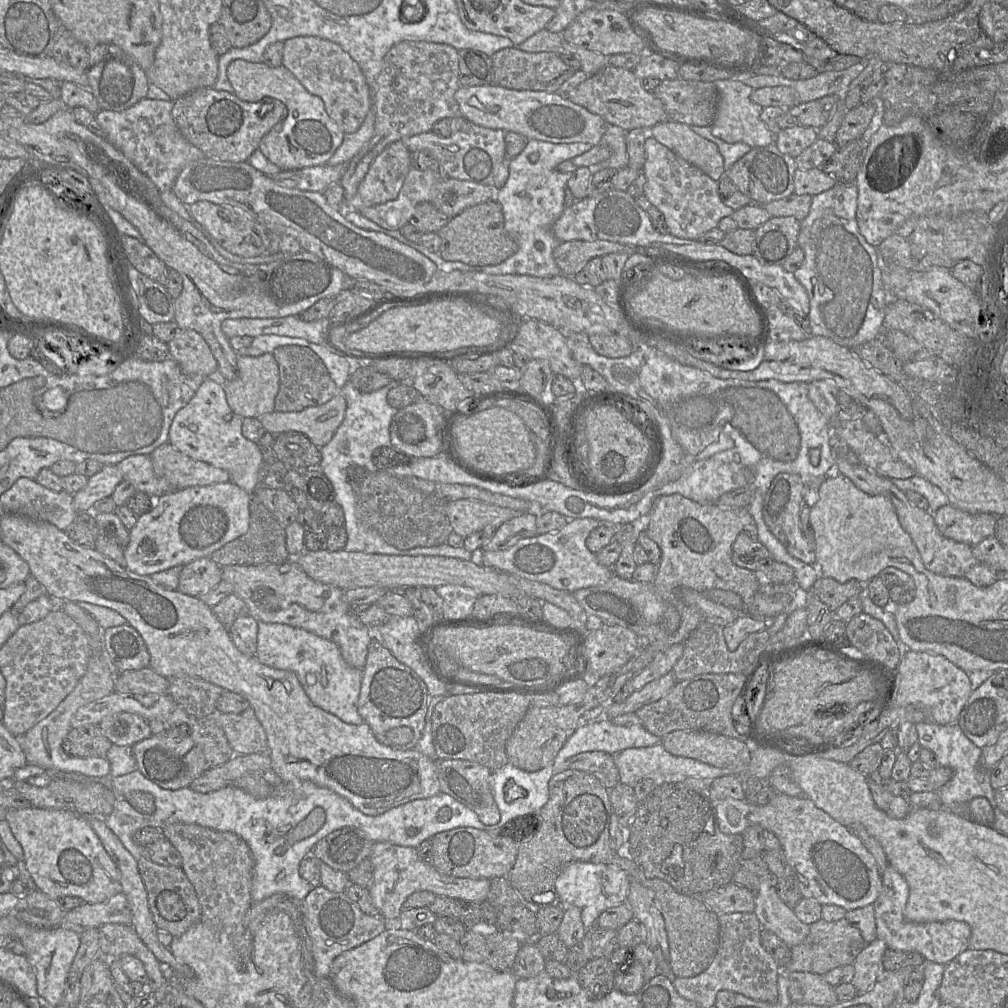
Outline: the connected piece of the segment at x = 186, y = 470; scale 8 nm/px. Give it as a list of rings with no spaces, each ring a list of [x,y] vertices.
[[[169,441],[153,450],[150,458],[156,475],[166,479],[173,490],[230,481],[227,471],[185,455]]]

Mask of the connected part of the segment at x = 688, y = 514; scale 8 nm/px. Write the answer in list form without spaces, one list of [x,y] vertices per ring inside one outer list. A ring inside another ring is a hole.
[[[672,494],[658,497],[648,515],[650,521],[646,532],[662,553],[653,585],[663,599],[673,600],[675,597],[675,604],[681,615],[678,630],[667,641],[663,641],[665,648],[683,643],[703,622],[701,614],[696,609],[678,599],[677,591],[683,587],[700,593],[706,593],[711,589],[733,591],[741,596],[746,609],[740,613],[764,619],[773,619],[782,612],[789,615],[795,609],[800,598],[799,587],[785,589],[783,598],[767,596],[760,592],[762,586],[768,585],[769,582],[765,574],[740,568],[732,561],[733,544],[739,535],[746,534],[752,540],[758,540],[756,522],[747,508],[699,504],[680,494]]]

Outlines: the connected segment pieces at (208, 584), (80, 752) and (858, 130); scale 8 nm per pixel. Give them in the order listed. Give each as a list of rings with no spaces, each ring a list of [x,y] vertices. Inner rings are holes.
[[[199,558],[183,566],[178,591],[198,597],[218,585],[222,580],[222,567],[209,558]]]
[[[92,724],[71,728],[61,745],[64,751],[69,749],[74,756],[102,758],[106,758],[111,746],[112,742]]]
[[[872,102],[862,103],[847,111],[838,129],[834,143],[838,148],[862,137],[874,115],[875,107]]]

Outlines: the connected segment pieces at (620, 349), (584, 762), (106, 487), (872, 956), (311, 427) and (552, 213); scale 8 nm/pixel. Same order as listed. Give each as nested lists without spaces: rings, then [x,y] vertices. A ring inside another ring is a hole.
[[[605,325],[590,327],[588,338],[596,353],[608,358],[626,357],[634,351],[634,345],[629,338],[619,335]]]
[[[601,751],[579,753],[571,757],[564,770],[572,769],[586,772],[595,776],[608,790],[620,783],[619,770],[614,756]]]
[[[104,465],[88,479],[83,489],[73,494],[73,505],[77,513],[93,511],[98,501],[111,497],[122,480],[123,476],[117,465]]]
[[[876,938],[857,955],[851,984],[859,995],[868,992],[882,976],[882,958],[887,949],[886,943]]]
[[[338,393],[328,402],[296,412],[273,411],[259,419],[266,431],[276,435],[295,431],[306,435],[319,448],[330,442],[342,423],[346,400]]]
[[[530,139],[525,149],[511,159],[508,180],[502,188],[496,190],[494,199],[502,206],[505,230],[517,243],[518,249],[511,257],[496,265],[472,266],[460,261],[446,261],[438,253],[433,253],[421,244],[406,239],[399,230],[384,229],[357,211],[343,209],[342,214],[347,221],[359,228],[384,233],[415,249],[434,262],[444,272],[460,270],[483,272],[492,275],[560,276],[562,275],[561,270],[553,257],[553,250],[560,242],[555,238],[552,227],[566,207],[565,189],[572,173],[560,172],[556,167],[561,162],[571,160],[589,151],[591,148],[591,144],[584,142],[552,143]],[[533,152],[539,154],[536,162],[530,162],[529,160],[529,155]]]

